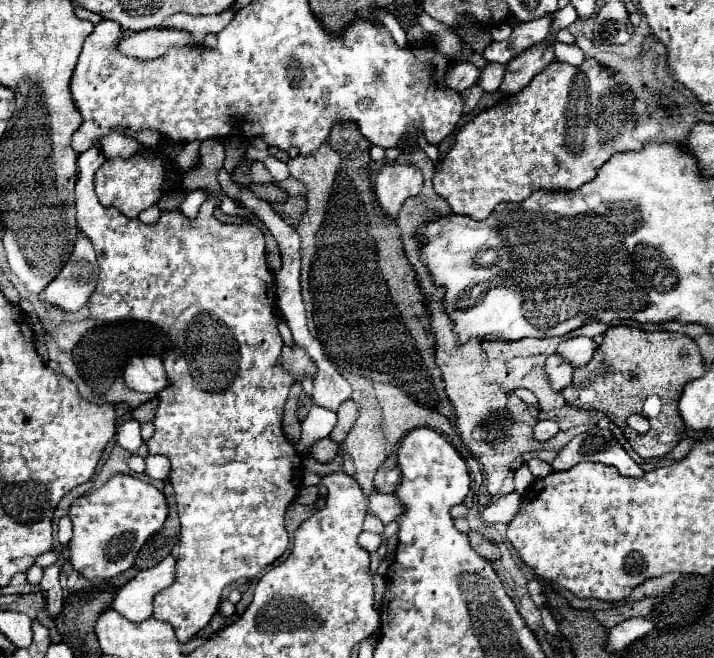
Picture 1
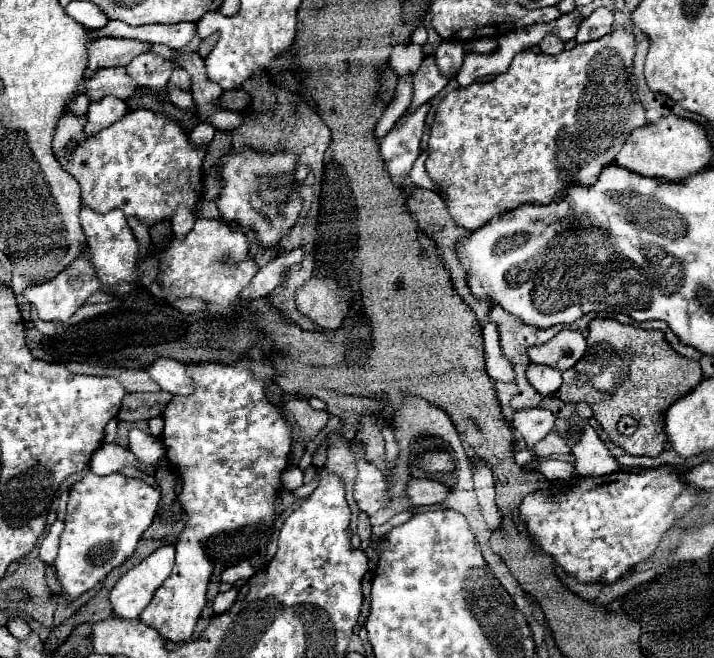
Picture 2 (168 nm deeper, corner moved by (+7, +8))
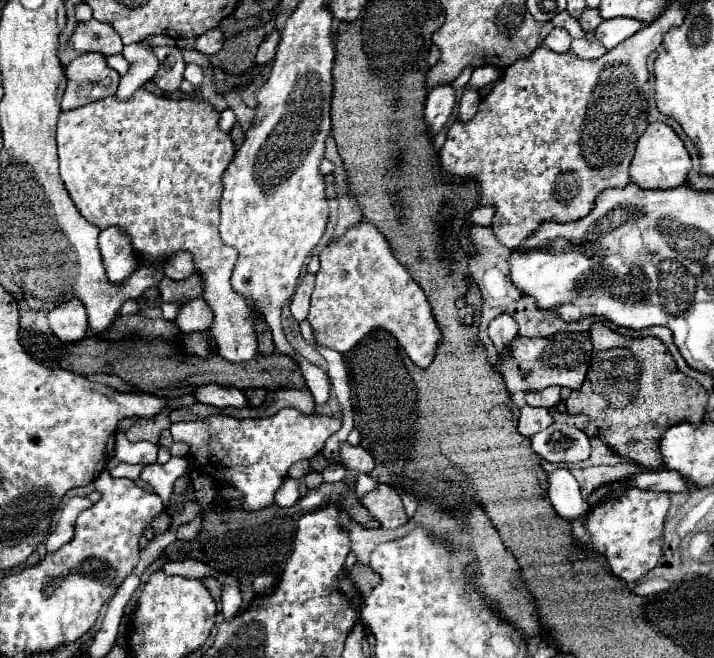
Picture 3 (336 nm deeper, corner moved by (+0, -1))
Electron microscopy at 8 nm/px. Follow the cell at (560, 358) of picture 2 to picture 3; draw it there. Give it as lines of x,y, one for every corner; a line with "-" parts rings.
556,333
554,337
520,337
516,335
508,343
508,353
500,357
498,373
510,393
516,391
542,391
550,385
580,389
590,365
592,341
588,333

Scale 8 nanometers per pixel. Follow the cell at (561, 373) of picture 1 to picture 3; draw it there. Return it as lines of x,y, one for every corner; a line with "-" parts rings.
546,387
544,391
526,393
526,403
530,407
546,407
552,409
560,401
560,387

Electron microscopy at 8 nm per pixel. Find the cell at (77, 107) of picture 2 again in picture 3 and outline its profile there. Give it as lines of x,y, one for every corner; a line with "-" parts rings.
84,53
78,55
64,67
66,73
66,91
62,97
62,109
82,107
88,101
104,99
114,95
118,89
120,75
110,69
100,53

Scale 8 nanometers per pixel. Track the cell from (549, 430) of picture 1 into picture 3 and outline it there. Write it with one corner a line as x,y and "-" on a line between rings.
524,405
520,409
520,419
518,419
518,431
524,437
532,437
534,433
550,427
554,423
554,419
550,417
550,413
546,409
534,409
530,405

